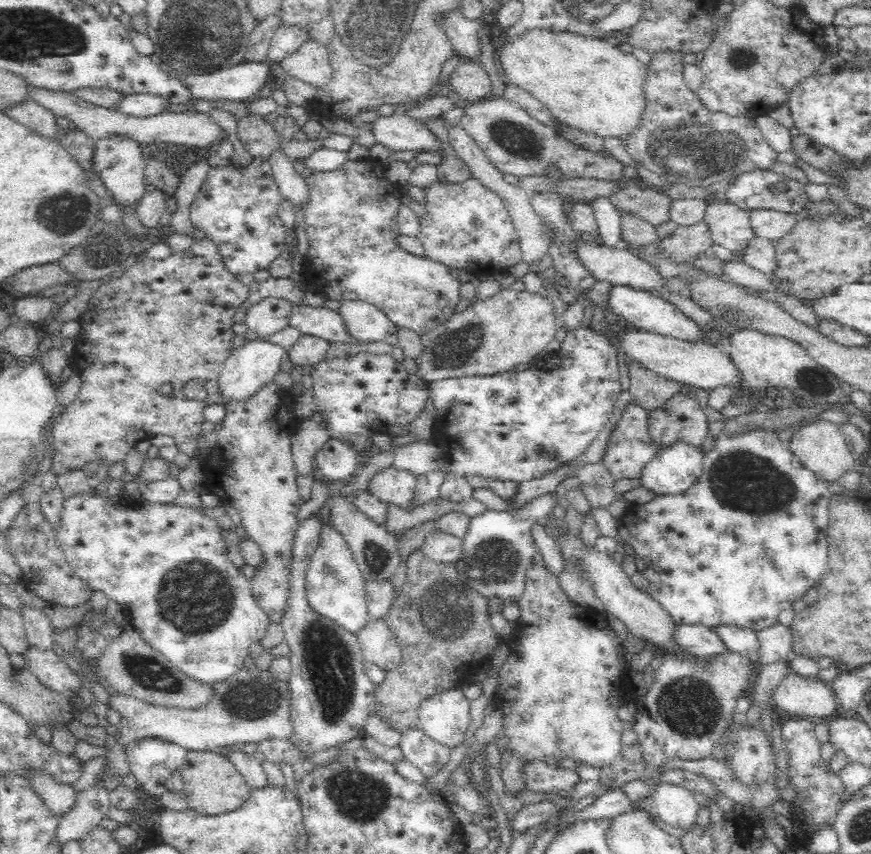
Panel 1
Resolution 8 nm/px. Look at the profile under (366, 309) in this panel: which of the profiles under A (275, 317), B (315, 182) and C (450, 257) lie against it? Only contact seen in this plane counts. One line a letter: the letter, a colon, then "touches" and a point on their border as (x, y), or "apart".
A: apart
B: touches (369, 303)
C: apart

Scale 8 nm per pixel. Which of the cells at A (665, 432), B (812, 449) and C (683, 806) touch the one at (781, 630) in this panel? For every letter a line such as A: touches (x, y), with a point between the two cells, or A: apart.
A: apart
B: apart
C: apart

